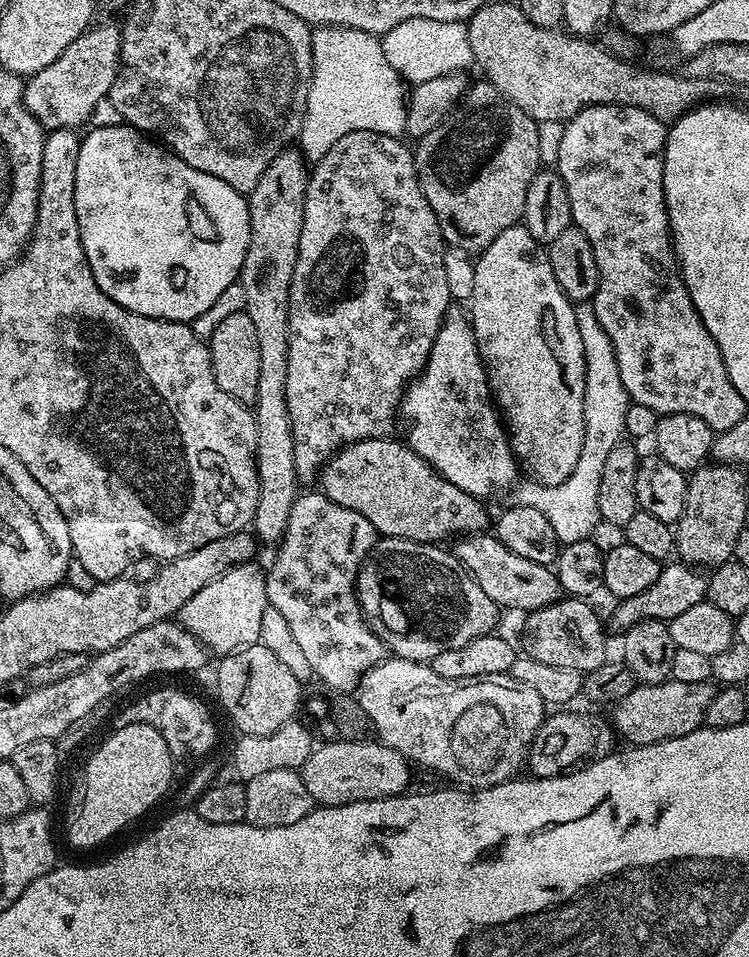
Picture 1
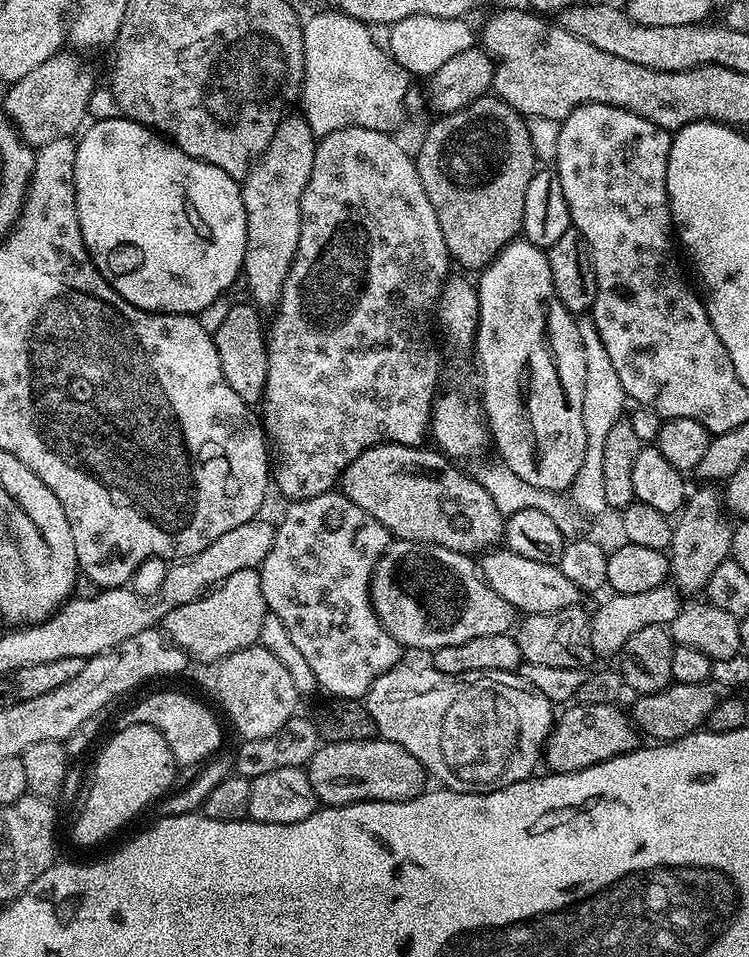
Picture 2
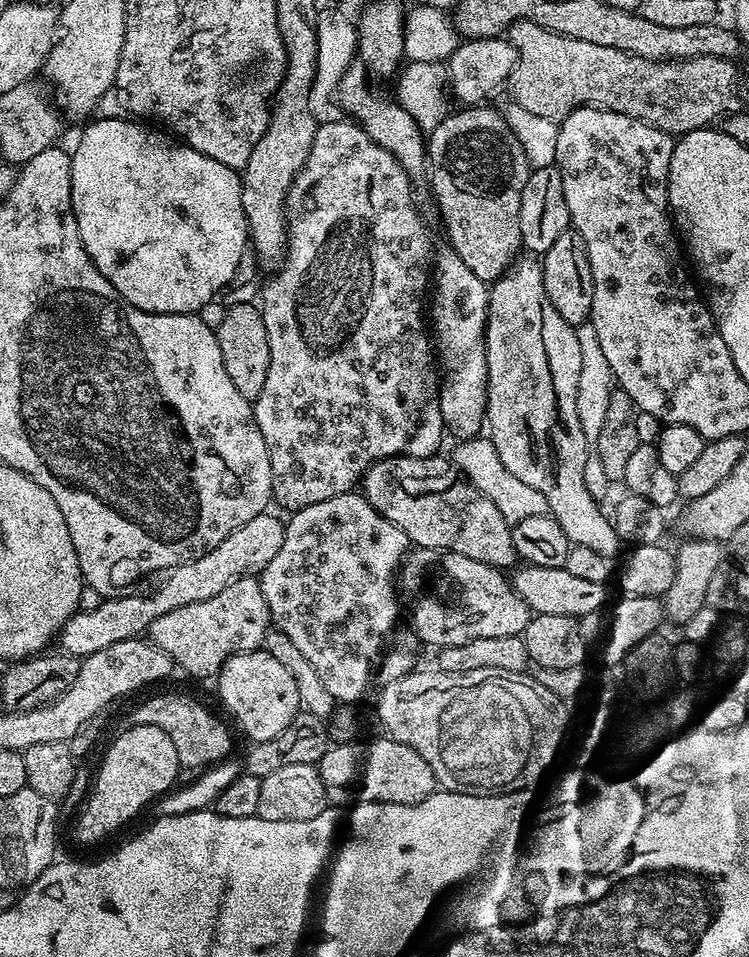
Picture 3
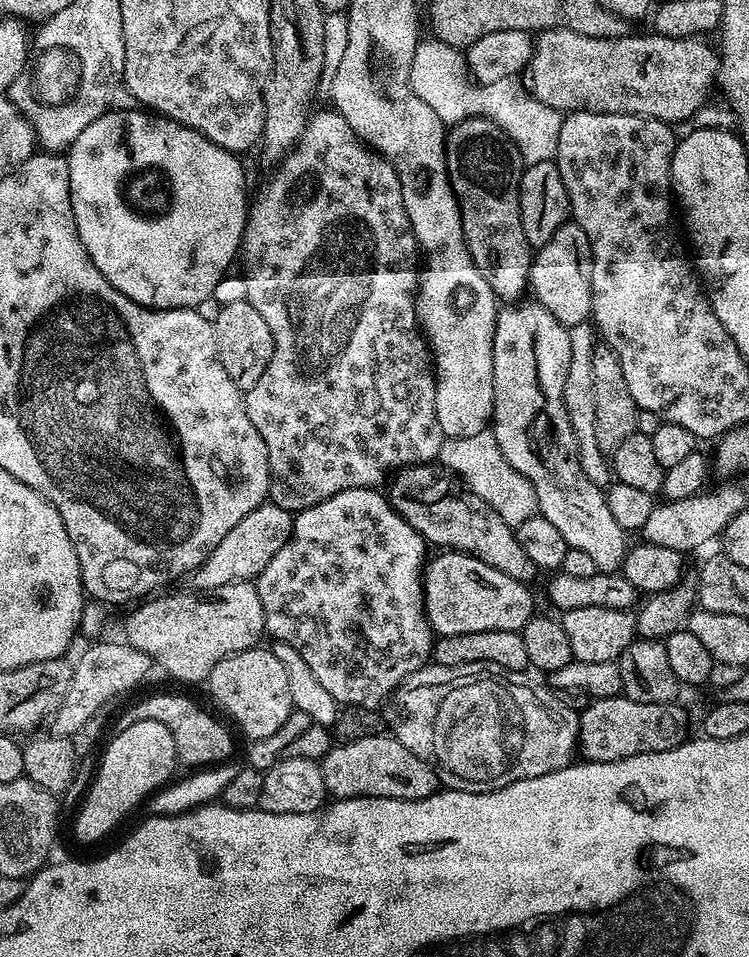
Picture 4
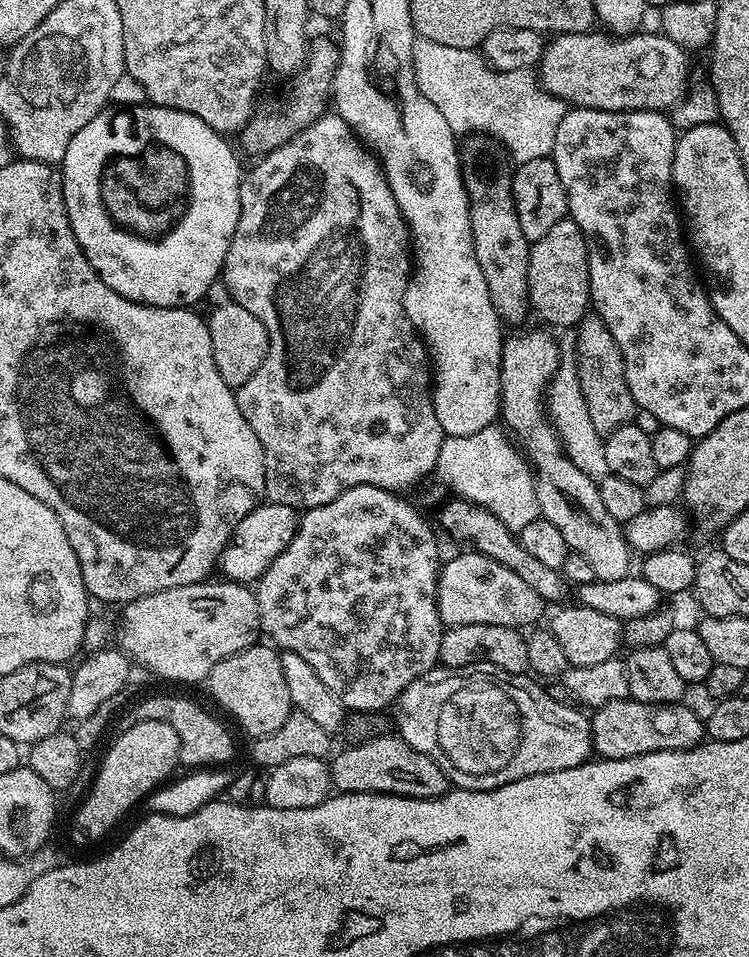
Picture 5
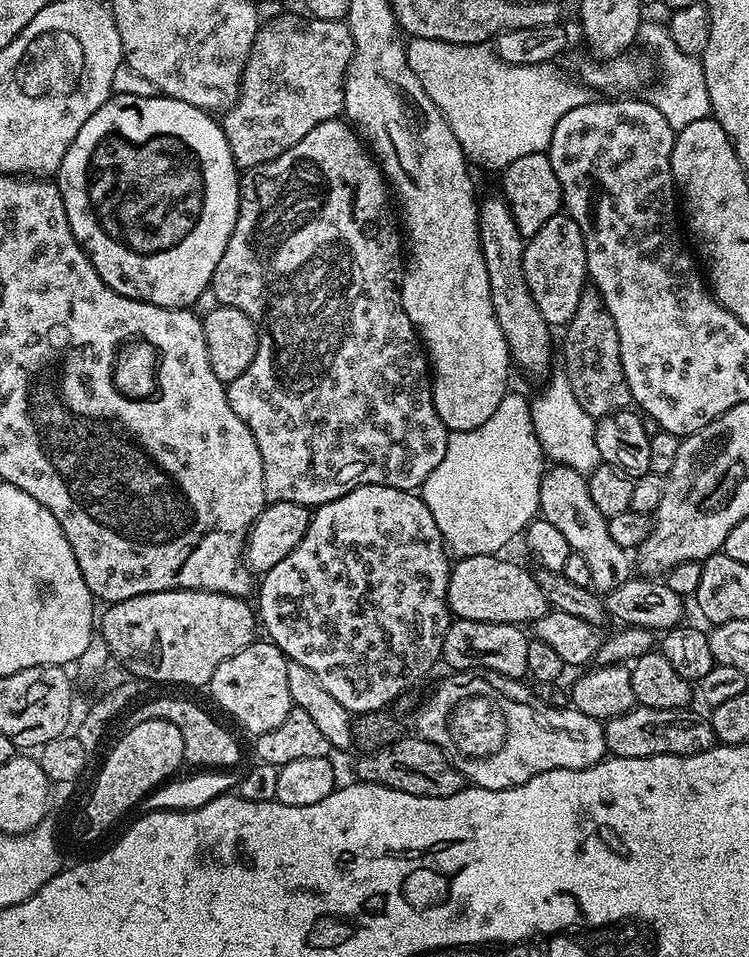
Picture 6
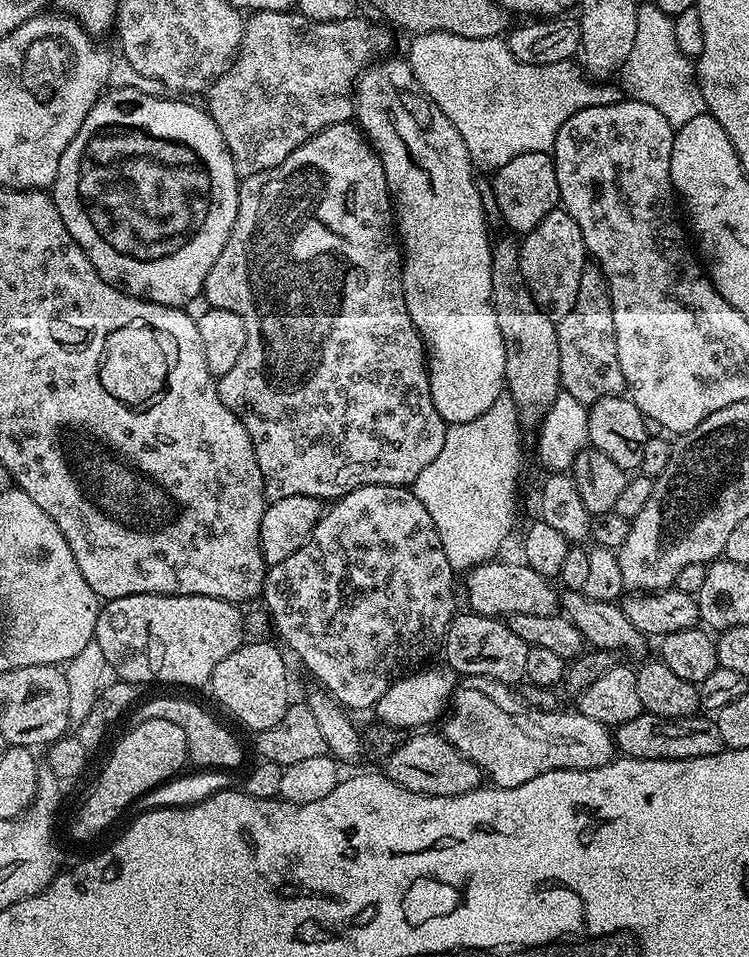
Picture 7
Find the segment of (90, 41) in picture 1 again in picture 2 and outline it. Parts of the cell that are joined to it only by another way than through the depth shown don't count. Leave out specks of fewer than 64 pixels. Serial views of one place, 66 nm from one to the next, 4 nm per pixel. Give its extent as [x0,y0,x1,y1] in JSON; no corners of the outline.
[2,50,96,150]

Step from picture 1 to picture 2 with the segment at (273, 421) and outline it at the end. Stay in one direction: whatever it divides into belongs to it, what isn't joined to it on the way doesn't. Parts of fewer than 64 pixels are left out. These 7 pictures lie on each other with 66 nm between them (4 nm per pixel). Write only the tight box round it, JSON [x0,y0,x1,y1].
[240,115,318,310]

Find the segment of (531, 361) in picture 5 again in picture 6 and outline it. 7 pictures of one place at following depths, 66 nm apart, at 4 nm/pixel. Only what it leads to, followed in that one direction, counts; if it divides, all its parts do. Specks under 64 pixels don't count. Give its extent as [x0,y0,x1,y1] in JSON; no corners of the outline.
[539,466,634,594]

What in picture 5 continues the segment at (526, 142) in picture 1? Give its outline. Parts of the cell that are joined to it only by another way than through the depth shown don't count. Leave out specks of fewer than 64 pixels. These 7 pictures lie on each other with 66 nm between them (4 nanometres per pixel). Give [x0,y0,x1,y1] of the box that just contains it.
[458,134,530,325]

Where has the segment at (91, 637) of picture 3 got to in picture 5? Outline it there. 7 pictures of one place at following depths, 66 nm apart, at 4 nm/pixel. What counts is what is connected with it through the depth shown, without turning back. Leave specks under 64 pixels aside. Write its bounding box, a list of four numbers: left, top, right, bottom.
[219,502,299,585]

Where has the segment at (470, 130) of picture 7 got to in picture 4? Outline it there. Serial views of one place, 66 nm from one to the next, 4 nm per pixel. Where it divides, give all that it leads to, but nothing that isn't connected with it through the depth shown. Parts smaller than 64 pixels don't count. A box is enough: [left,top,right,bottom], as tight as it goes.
[410,38,564,165]

